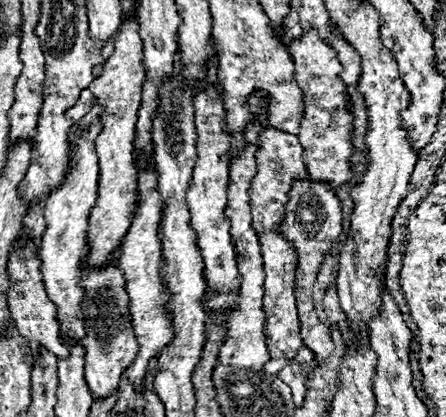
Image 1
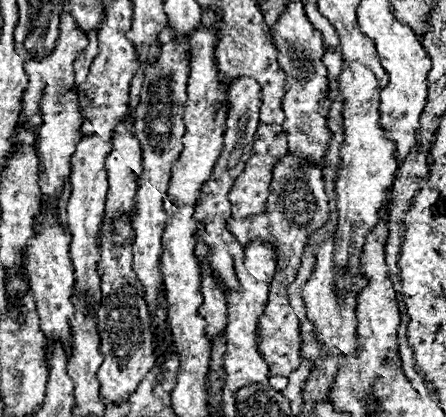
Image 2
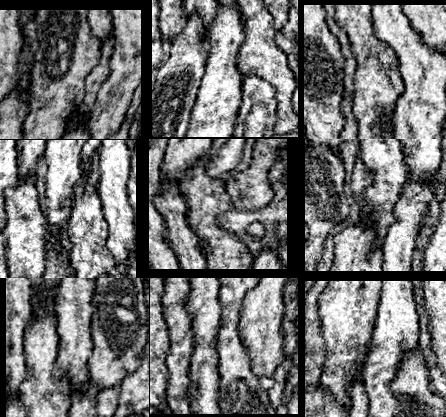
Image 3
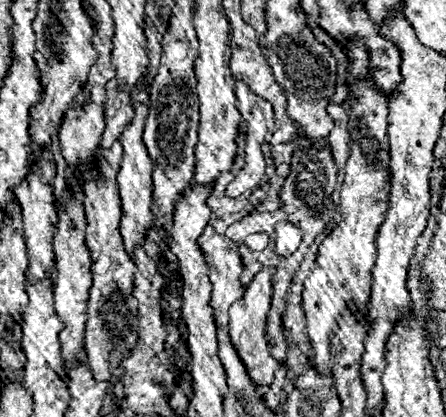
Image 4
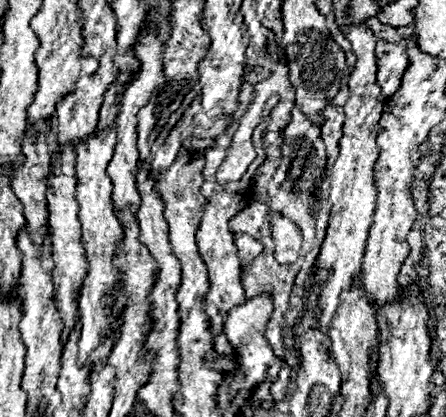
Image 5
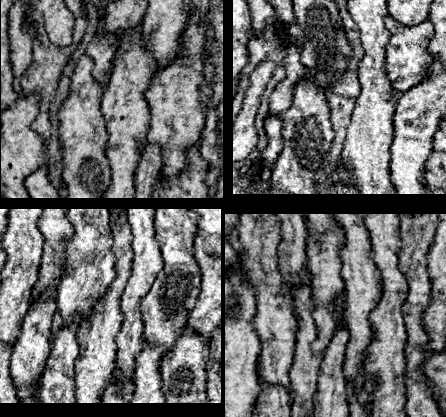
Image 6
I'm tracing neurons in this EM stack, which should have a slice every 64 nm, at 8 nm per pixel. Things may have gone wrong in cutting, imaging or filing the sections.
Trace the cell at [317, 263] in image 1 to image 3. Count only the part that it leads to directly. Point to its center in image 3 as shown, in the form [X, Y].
[319, 182]

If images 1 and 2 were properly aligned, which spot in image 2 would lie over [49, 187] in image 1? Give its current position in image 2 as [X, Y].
[64, 200]

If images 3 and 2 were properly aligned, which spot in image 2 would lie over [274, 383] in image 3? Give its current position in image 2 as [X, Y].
[290, 388]

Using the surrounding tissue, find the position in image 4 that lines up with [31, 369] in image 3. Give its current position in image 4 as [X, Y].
[31, 372]

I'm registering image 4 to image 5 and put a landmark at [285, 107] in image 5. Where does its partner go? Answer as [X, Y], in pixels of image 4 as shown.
[281, 116]

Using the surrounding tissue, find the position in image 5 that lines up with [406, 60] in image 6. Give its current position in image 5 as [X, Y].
[393, 65]

